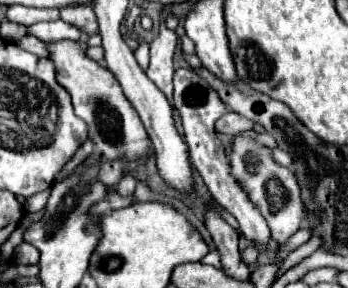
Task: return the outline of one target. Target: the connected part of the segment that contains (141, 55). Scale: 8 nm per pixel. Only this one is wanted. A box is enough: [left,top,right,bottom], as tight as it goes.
[135,40,149,70]

